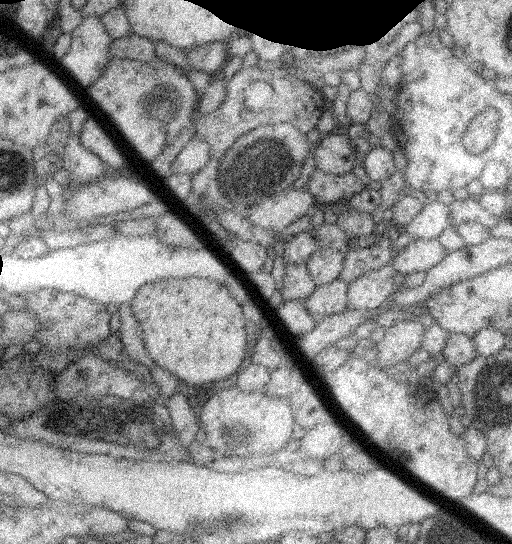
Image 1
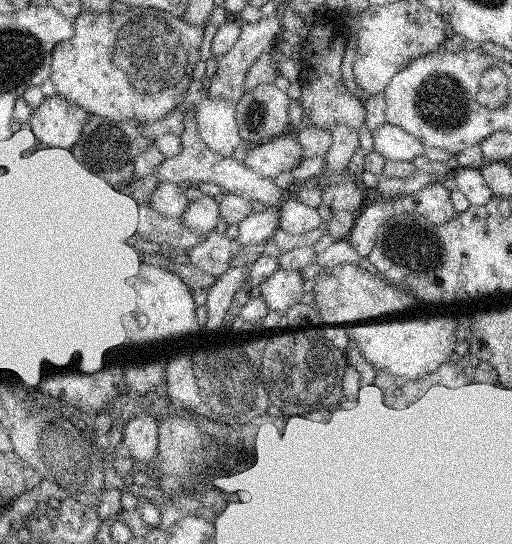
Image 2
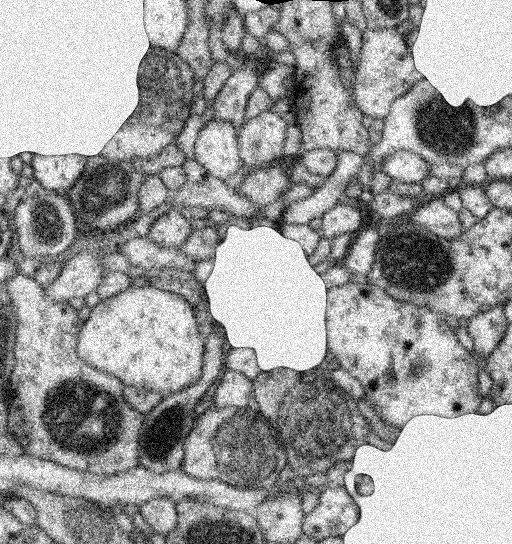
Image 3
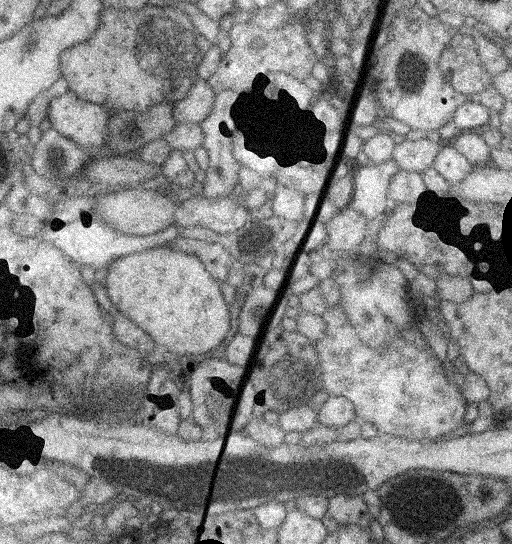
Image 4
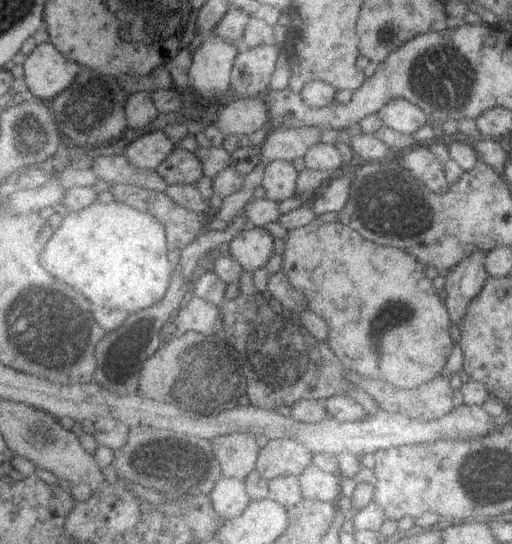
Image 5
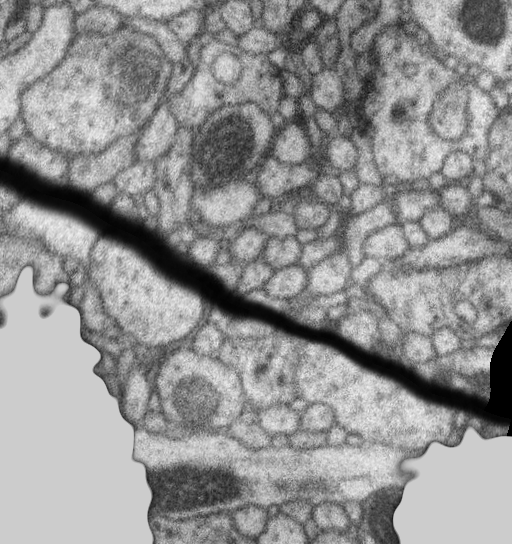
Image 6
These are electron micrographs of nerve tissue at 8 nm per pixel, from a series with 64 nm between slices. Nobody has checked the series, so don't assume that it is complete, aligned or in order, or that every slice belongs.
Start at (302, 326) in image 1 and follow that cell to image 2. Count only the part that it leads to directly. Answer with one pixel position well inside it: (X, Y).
(284, 289)

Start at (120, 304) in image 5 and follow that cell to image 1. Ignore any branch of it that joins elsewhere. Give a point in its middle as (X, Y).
(192, 328)

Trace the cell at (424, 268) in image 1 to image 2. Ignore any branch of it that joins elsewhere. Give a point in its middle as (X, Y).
(435, 202)

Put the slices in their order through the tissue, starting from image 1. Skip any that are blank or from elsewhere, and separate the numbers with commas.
1, 6, 4, 2, 3, 5

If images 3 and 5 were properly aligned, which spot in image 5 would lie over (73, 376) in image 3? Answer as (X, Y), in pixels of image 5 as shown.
(42, 284)

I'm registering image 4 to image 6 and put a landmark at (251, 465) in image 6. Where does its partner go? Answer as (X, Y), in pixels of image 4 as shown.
(270, 459)

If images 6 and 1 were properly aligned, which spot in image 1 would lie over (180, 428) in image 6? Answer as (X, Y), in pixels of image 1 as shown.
(223, 463)

